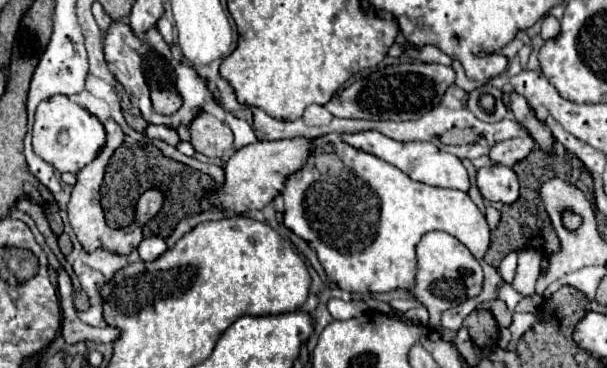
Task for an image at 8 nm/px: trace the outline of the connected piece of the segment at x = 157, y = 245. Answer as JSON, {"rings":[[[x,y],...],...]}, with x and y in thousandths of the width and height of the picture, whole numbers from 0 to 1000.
{"rings":[[[260,641],[237,647],[237,652],[231,658],[231,668],[227,668],[231,701],[234,701],[237,712],[250,712],[250,707],[257,707],[257,701],[267,696],[273,679],[277,679],[273,658],[270,658],[267,647],[260,647]]]}

